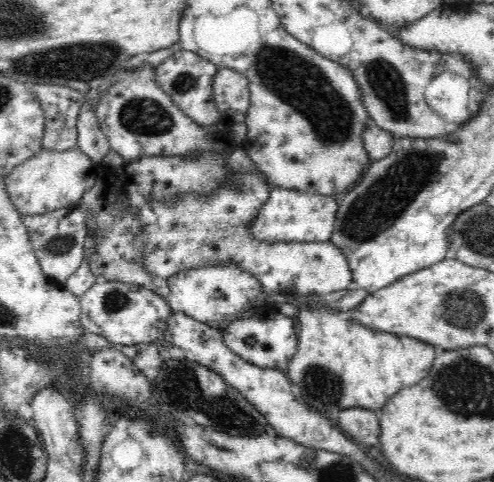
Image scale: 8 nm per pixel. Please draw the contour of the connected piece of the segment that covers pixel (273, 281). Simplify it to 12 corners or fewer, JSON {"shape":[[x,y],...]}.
{"shape":[[272,187],[140,201],[146,270],[236,262],[265,296],[353,287],[331,241],[258,242]]}

